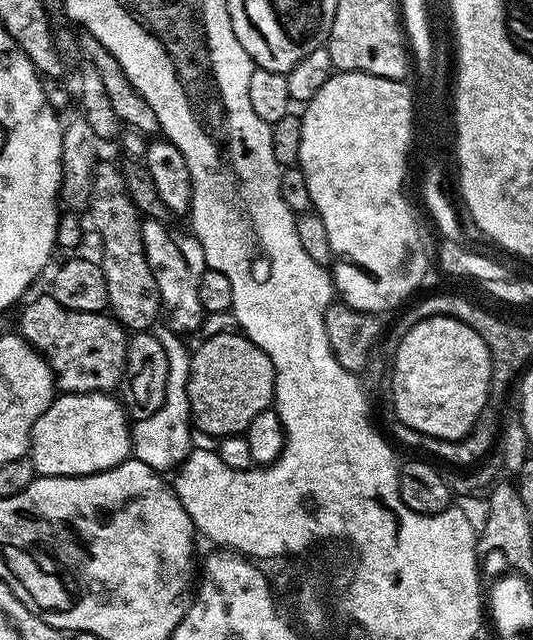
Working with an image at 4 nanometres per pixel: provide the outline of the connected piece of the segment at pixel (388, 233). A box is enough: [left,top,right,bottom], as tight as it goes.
[297,70,427,316]

